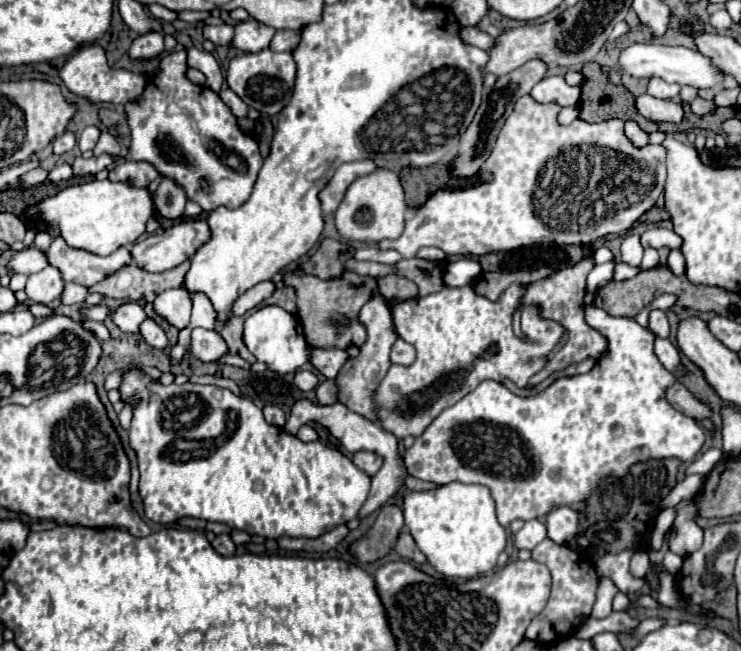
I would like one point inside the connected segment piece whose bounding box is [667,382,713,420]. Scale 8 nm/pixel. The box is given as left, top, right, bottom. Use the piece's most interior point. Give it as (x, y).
(679, 396)

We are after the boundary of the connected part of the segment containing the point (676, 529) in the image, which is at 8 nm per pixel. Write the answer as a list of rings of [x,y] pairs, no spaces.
[[[681,502],[677,506],[677,518],[671,528],[671,552],[679,556],[689,556],[703,544],[703,530],[693,522],[695,506],[691,502]]]

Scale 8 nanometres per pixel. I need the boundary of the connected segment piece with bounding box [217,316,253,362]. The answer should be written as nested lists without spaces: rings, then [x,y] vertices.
[[[239,316],[239,318],[229,318],[225,324],[219,324],[219,326],[217,326],[217,332],[219,332],[221,338],[225,340],[229,354],[239,354],[243,360],[253,362],[253,354],[245,348],[243,338],[241,338],[241,334],[243,334],[243,322],[245,322],[243,316]]]

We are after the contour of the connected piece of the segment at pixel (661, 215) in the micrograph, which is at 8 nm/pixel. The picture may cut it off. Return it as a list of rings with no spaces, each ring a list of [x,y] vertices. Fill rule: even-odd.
[[[653,206],[649,212],[645,212],[639,222],[661,222],[661,220],[669,220],[669,212],[665,208],[657,208]]]

